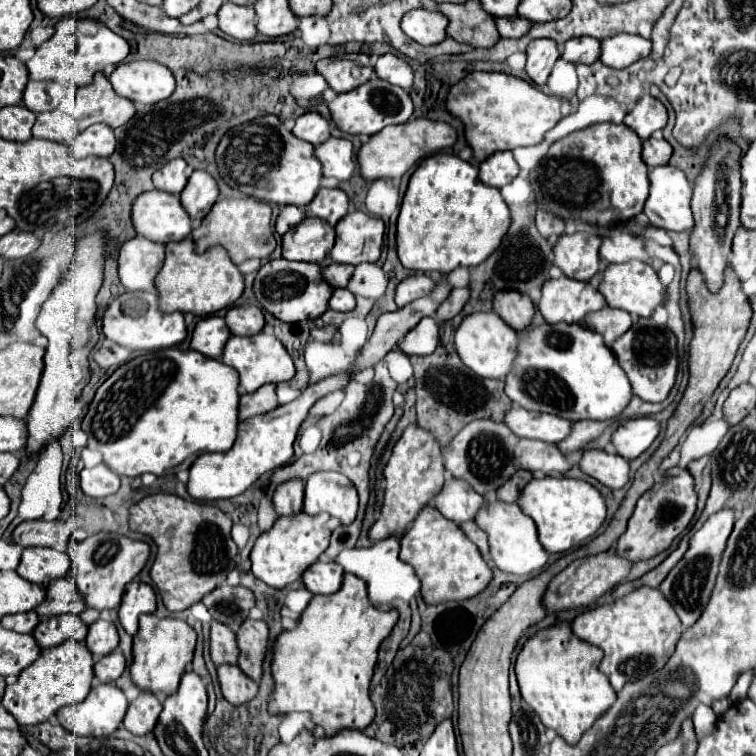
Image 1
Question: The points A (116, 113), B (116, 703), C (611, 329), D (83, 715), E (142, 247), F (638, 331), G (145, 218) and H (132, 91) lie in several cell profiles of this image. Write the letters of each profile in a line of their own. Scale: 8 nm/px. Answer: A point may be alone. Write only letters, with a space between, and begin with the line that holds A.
A
B D
C
E
F
G
H

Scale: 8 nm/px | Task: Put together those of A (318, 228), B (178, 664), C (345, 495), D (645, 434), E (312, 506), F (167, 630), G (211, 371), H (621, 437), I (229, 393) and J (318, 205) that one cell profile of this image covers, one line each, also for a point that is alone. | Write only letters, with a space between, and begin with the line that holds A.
A
B F
C E
D H
G I
J

